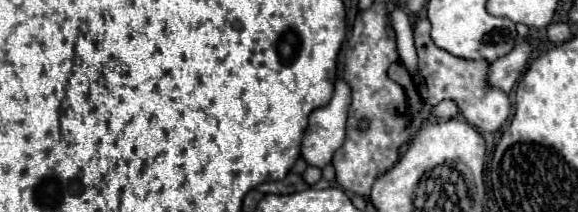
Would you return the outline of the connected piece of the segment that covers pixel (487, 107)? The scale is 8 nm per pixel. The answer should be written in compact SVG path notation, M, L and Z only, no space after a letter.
M416 18L414 40L420 60L420 78L424 78L424 88L422 82L418 84L420 96L424 96L430 106L436 106L436 102L442 100L454 100L468 124L472 124L480 132L496 132L510 116L512 104L506 92L488 84L490 64L486 60L464 60L438 48L430 38L430 22L426 18Z

